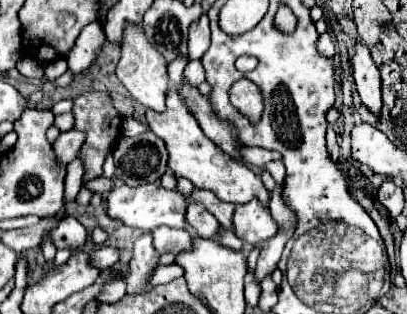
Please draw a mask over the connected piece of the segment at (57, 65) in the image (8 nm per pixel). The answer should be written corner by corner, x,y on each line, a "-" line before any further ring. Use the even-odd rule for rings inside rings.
61,57
61,59
57,59
57,61
47,63
47,65
44,65
43,68
44,74
47,77
48,81
54,82
58,77
66,72
68,65
66,60

